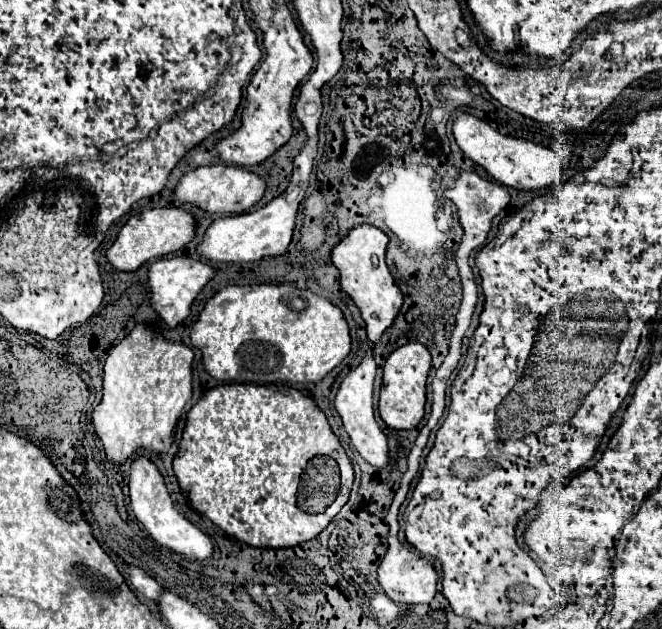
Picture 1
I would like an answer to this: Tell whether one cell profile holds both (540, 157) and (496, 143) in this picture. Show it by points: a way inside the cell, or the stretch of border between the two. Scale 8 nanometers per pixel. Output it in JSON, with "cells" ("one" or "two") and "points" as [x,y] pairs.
{"cells":"one","points":[[519,150]]}

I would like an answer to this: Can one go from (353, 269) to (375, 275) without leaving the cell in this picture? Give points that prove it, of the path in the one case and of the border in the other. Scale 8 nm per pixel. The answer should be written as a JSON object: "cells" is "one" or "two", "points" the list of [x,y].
{"cells":"one","points":[[364,276]]}

